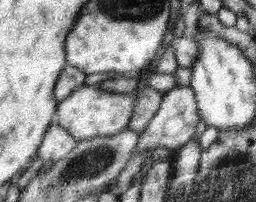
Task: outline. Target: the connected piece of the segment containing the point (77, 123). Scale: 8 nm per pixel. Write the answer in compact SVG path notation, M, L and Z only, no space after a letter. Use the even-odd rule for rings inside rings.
M151 65L149 69L139 75L138 87L133 93L110 93L102 91L97 86L83 85L79 87L67 99L59 103L54 123L63 126L63 129L66 129L77 141L91 140L95 137L109 138L117 136L117 133L128 129L131 115L134 113L137 96L143 88L147 88L149 78L156 74L155 66Z

